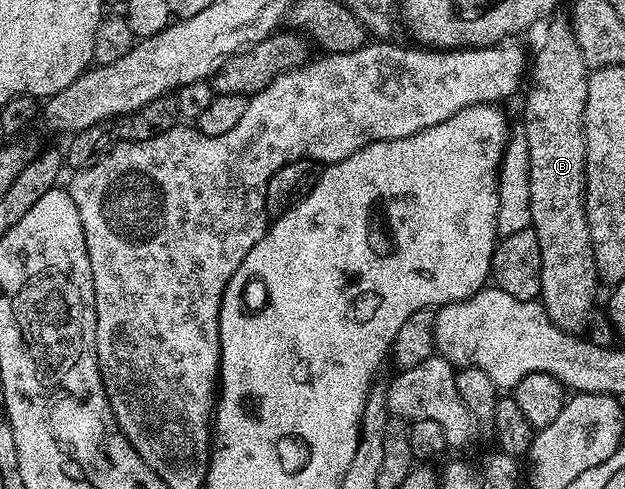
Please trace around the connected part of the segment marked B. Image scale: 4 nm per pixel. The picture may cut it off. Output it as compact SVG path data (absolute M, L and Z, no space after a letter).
M566 18L559 19L547 31L547 40L543 48L535 55L535 84L527 95L527 104L523 107L521 122L525 125L525 134L529 143L529 204L532 209L530 228L537 233L537 245L541 245L541 289L539 290L543 308L547 310L549 318L557 324L562 331L579 333L588 326L589 320L596 310L595 290L601 287L597 261L593 253L593 241L587 224L587 209L585 196L587 194L587 142L583 136L583 118L585 117L585 101L589 97L589 68L587 62L581 57L581 49L571 32L571 24Z

